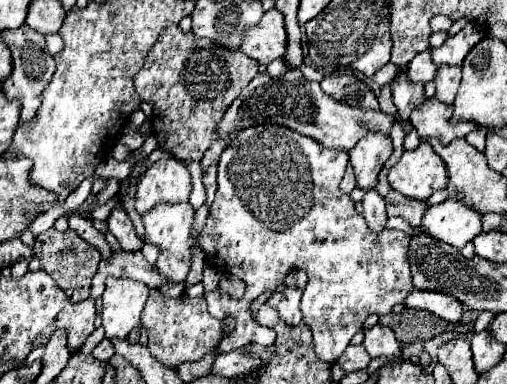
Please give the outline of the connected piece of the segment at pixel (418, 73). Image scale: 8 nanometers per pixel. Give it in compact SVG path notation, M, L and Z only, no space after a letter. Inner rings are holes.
M431 50L419 52L409 64L407 64L407 80L409 82L429 82L435 78L435 70L437 66L431 60Z

